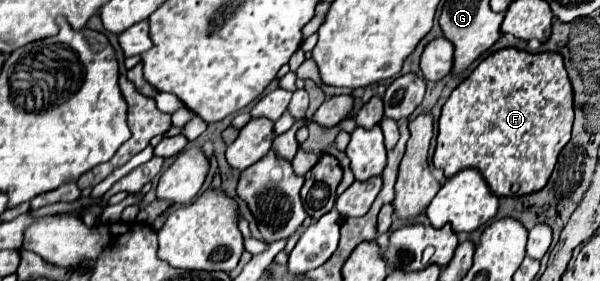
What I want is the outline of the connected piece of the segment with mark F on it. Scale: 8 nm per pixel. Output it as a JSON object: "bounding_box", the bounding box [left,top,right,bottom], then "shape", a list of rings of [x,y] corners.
{"bounding_box":[434,49,574,195],"shape":[[[500,49],[488,55],[480,65],[452,91],[442,107],[438,121],[438,143],[434,151],[434,167],[452,177],[460,169],[478,169],[496,195],[510,195],[514,183],[520,185],[518,195],[538,191],[546,185],[562,147],[570,141],[574,121],[574,89],[570,85],[564,59],[560,53],[526,53],[520,49]]]}

